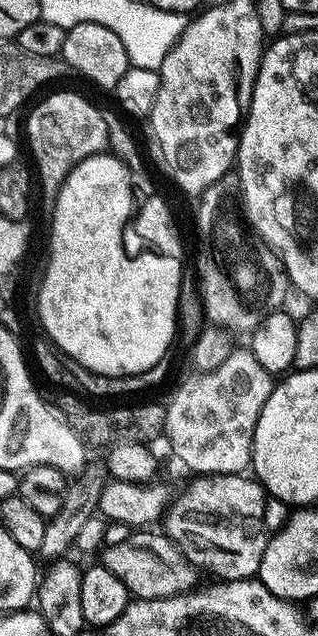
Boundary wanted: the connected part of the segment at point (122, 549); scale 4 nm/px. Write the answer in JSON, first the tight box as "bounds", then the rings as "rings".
{"bounds":[101,530,201,600],"rings":[[[159,530],[132,531],[125,542],[104,547],[101,552],[101,563],[125,582],[128,592],[137,600],[160,600],[190,592],[201,576],[200,569],[187,560],[187,555],[168,536],[155,531]]]}

